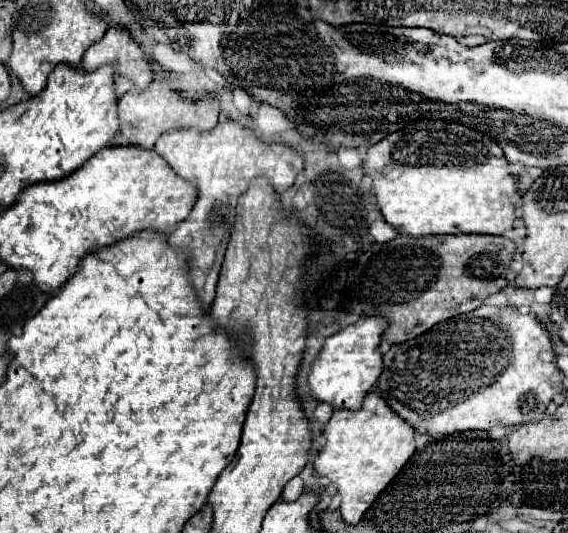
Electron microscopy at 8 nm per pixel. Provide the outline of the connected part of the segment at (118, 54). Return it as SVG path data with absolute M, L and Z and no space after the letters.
M123 25L109 27L105 37L101 41L93 43L85 51L83 61L81 61L81 69L93 71L101 65L111 65L115 69L115 93L117 93L117 97L121 97L129 89L145 89L153 81L153 69L149 65L149 57L143 53L141 45L137 41L133 41L133 37L129 35L129 31Z

